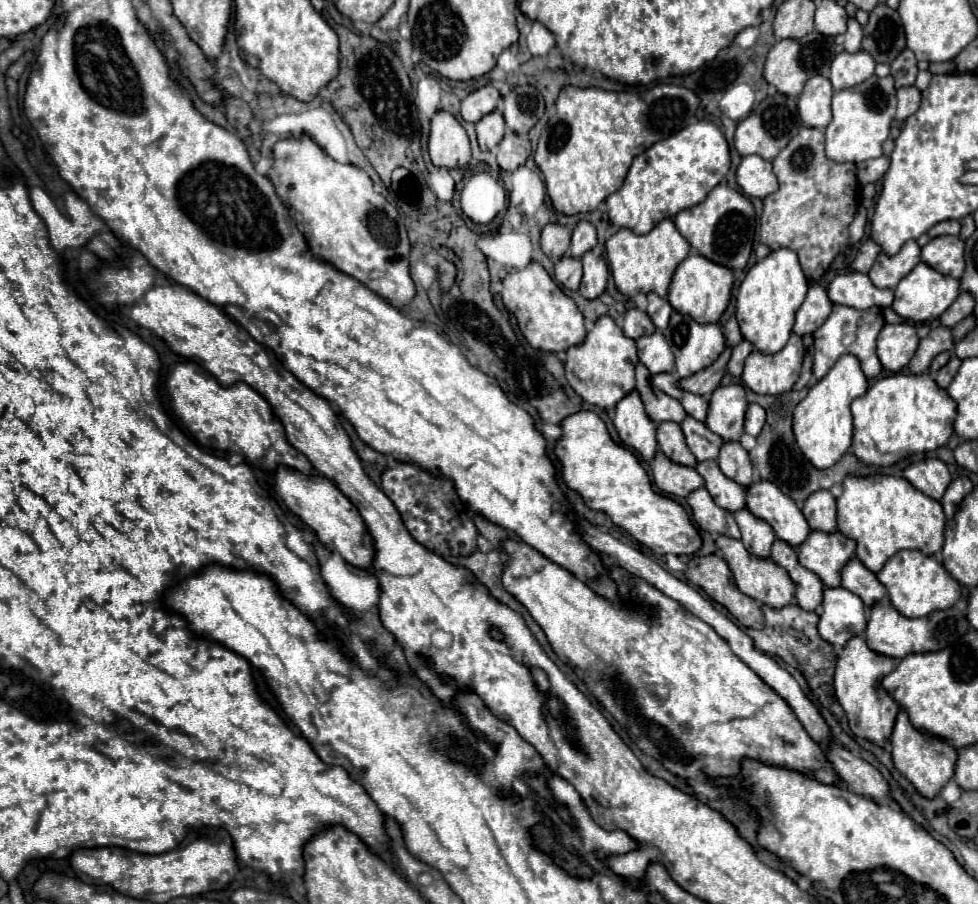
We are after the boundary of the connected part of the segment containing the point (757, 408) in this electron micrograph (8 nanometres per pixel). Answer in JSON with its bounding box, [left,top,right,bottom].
[745,403,765,437]

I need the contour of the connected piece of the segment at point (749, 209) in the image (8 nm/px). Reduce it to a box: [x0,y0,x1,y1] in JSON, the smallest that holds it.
[675,183,755,271]

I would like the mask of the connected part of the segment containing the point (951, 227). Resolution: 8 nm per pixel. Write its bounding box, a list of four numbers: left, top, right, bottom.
[927,221,961,239]

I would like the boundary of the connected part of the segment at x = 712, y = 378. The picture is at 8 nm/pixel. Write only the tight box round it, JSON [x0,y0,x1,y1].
[679,347,731,395]

